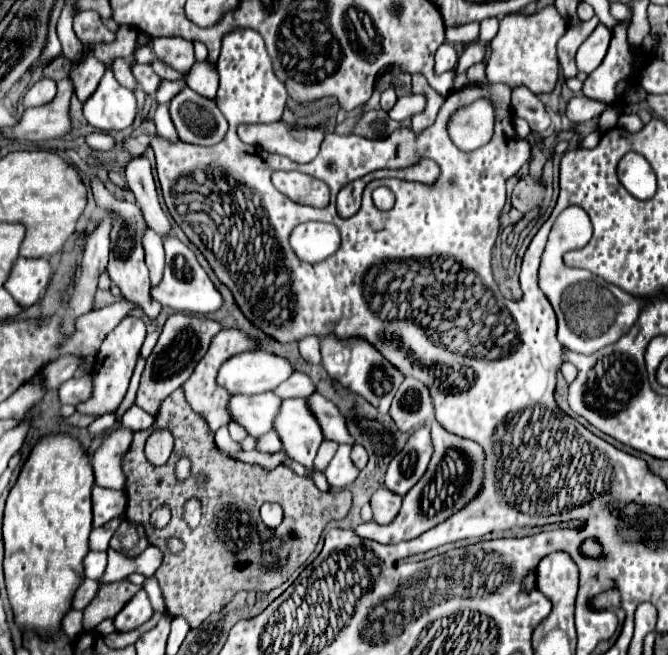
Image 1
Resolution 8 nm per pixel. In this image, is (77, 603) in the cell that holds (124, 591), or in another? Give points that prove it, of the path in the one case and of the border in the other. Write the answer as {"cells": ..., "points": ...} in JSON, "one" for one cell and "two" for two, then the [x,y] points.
{"cells":"two","points":[[83,611],[92,603],[92,600],[96,599],[96,594],[98,594],[98,592],[100,591],[101,583]]}

